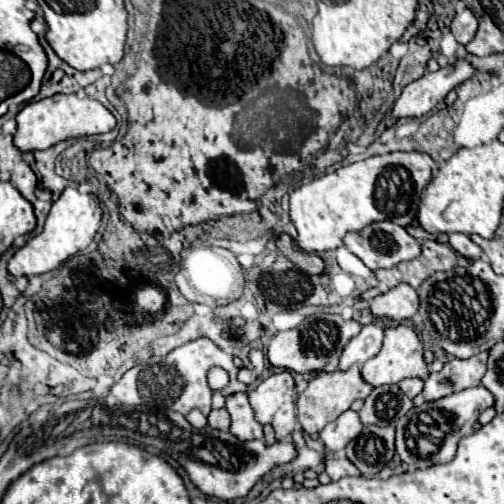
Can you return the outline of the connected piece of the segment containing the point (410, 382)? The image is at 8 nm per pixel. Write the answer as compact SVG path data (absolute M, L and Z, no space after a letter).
M407 378L407 380L401 380L397 386L403 390L403 394L407 394L413 400L423 390L423 380L419 380L419 378Z

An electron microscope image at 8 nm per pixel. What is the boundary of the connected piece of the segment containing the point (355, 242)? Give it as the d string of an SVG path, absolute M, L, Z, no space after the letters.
M389 220L369 224L361 232L349 232L345 246L371 270L391 268L421 254L419 242L403 226Z

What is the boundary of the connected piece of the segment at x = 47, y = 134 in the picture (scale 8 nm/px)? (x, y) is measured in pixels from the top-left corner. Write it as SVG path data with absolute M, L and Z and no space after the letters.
M55 94L43 100L33 100L17 114L17 132L15 146L21 152L45 150L61 140L79 138L87 134L103 134L115 128L115 116L95 98L77 96L77 94Z

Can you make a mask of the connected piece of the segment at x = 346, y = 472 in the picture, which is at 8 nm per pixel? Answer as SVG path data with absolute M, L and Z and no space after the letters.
M333 456L327 458L327 462L325 462L325 472L331 476L333 482L337 482L337 480L341 480L341 478L345 478L345 476L363 476L363 474L359 474L359 470L357 470L357 466L355 466L353 462L349 462L347 458L335 460Z

